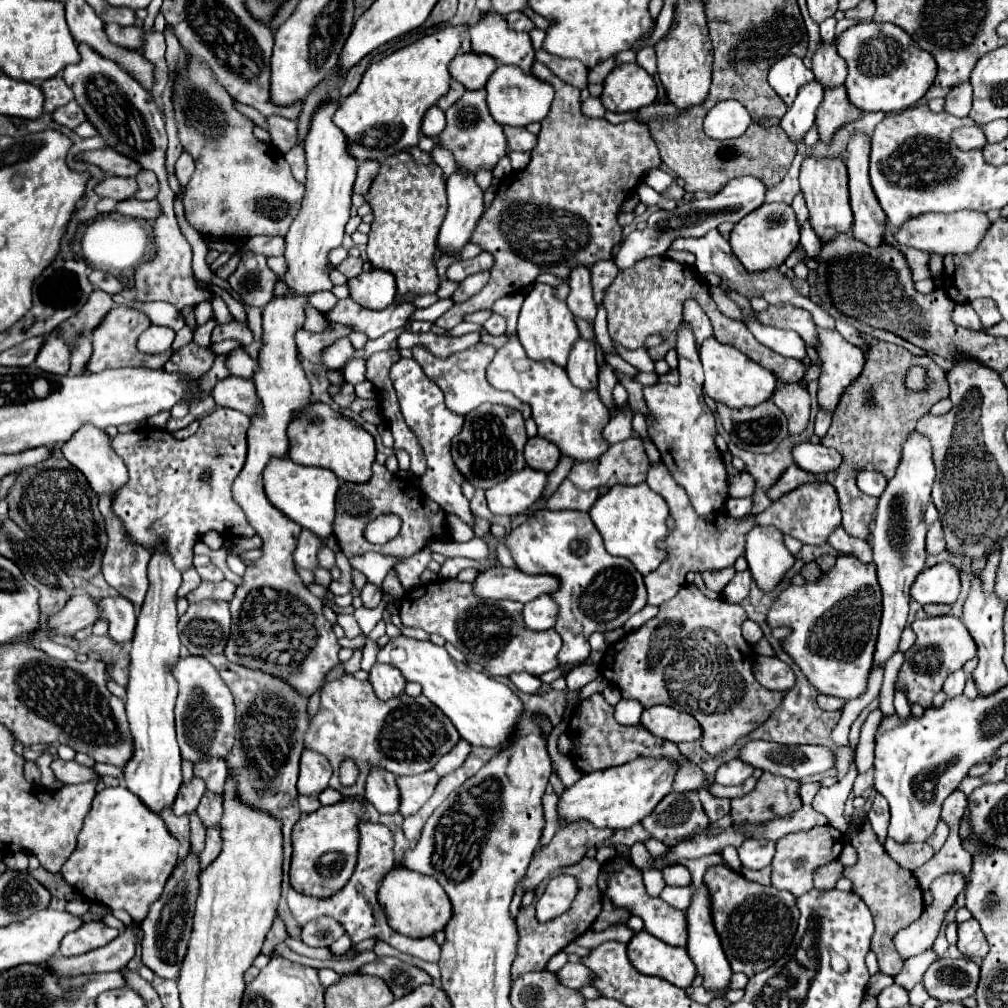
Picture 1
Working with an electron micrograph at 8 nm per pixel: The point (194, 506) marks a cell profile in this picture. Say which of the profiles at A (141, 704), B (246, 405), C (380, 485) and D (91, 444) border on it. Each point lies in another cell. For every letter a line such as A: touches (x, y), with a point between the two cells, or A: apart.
A: touches (168, 551)
B: touches (235, 409)
C: apart
D: touches (124, 465)

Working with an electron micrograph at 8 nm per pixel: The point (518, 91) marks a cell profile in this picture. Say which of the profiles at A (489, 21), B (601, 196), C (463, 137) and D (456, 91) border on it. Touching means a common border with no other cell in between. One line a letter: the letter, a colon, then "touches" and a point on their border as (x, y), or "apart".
A: touches (516, 67)
B: touches (553, 93)
C: touches (489, 111)
D: apart

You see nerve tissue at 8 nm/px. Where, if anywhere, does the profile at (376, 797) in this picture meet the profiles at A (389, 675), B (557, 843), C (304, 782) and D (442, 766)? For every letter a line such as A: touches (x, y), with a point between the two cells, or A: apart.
A: apart
B: apart
C: apart
D: apart

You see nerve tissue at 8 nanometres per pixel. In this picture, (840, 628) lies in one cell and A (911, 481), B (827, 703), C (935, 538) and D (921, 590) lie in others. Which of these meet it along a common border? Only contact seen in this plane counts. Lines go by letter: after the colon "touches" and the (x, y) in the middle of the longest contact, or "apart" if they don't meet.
A: touches (875, 647)
B: touches (833, 695)
C: apart
D: apart

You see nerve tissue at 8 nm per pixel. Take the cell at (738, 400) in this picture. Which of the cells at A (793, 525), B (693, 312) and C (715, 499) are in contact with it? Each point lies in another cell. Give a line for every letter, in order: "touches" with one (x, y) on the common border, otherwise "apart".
A: apart
B: touches (704, 340)
C: touches (702, 369)

